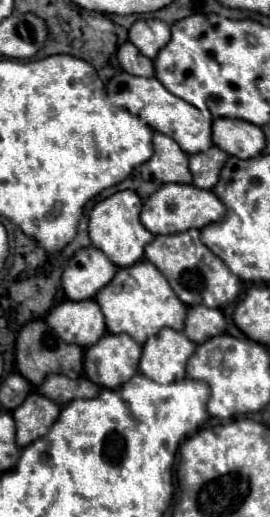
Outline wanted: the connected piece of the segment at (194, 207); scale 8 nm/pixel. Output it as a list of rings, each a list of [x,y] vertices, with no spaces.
[[[163,184],[155,194],[151,194],[145,200],[141,222],[149,232],[157,236],[157,234],[177,234],[191,228],[201,230],[207,224],[221,220],[223,214],[225,206],[211,190],[199,190],[193,184]]]

